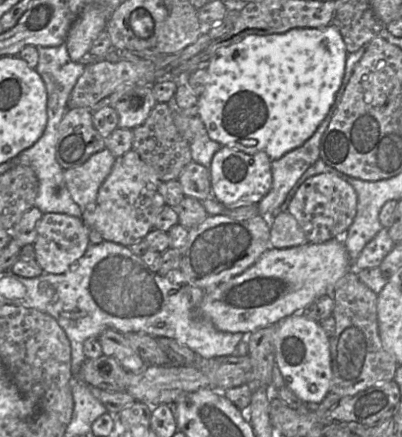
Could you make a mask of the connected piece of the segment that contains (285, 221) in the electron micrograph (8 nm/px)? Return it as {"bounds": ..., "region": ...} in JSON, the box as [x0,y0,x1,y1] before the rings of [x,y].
{"bounds":[270,211,307,249],"region":[[[288,211],[280,212],[270,227],[272,248],[287,249],[307,244],[306,236],[298,222]]]}

